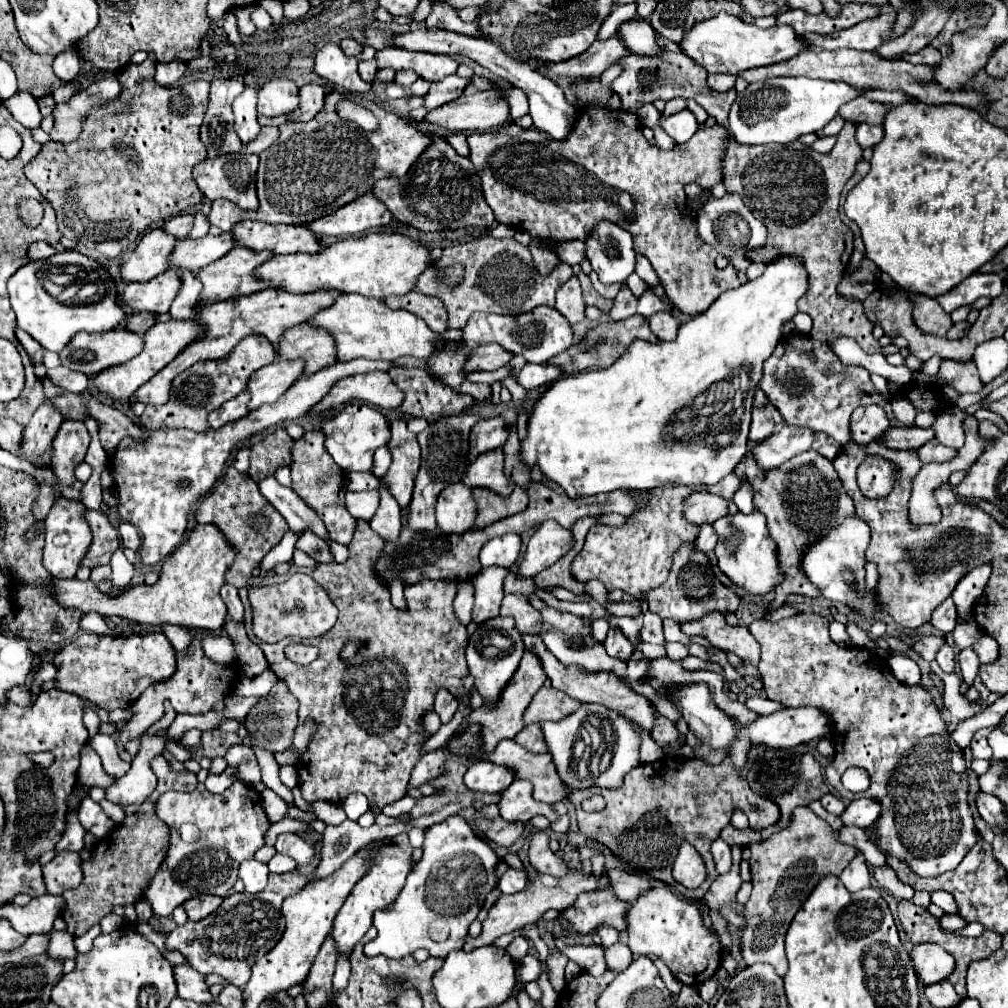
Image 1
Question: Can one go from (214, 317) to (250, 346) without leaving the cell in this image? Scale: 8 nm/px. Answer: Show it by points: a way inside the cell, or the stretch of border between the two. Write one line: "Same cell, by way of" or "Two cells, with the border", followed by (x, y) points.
Two cells, with the border (172, 385), (177, 375), (190, 369), (195, 363), (226, 357), (236, 347), (236, 344), (239, 344), (245, 337), (263, 336), (275, 345)

